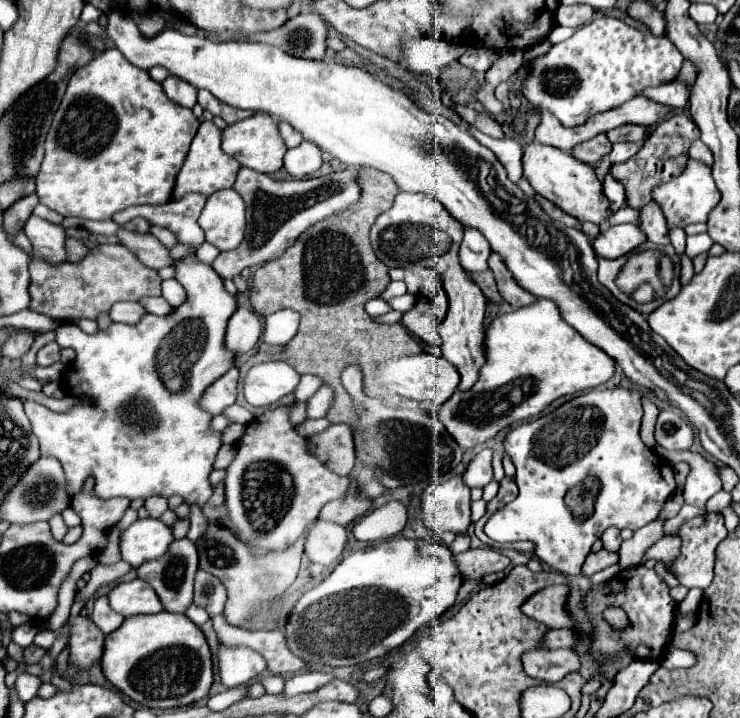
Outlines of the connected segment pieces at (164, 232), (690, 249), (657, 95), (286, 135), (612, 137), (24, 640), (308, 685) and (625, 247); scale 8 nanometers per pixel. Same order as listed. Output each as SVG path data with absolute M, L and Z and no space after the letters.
M153 225L153 227L151 227L151 233L153 233L153 235L155 235L155 237L161 241L161 243L165 243L165 247L169 247L169 249L171 249L171 247L177 243L177 237L175 237L175 235L173 235L169 229L155 227L155 225Z
M701 233L701 235L695 235L695 237L687 237L687 249L685 249L685 255L687 257L695 257L699 253L707 253L711 249L713 241L707 233Z
M667 83L659 87L649 87L641 91L643 97L653 97L653 101L661 101L661 105L669 105L673 111L683 111L687 105L687 89L679 83Z
M279 121L279 131L281 131L287 147L297 147L303 141L301 133L297 133L297 129L293 129L287 121Z
M621 125L613 131L607 131L607 137L611 143L617 143L617 141L637 141L641 143L643 137L645 137L645 129L641 125Z
M25 623L25 625L13 629L11 639L13 639L13 643L17 643L19 647L25 649L25 647L29 647L29 645L33 643L33 637L35 637L37 631L39 631L39 629L37 629L33 623Z
M307 671L307 673L299 673L291 679L287 679L285 685L285 695L297 695L297 693L305 693L305 691L313 691L319 689L321 685L333 681L335 675L333 673L323 673L323 671Z
M613 225L593 239L593 251L601 259L617 259L639 247L645 239L637 225Z

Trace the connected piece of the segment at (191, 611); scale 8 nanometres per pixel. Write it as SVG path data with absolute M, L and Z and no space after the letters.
M191 605L189 609L187 609L187 613L185 613L195 625L203 625L205 621L207 621L207 615L205 615L205 609L201 609L201 607L197 607L197 605Z

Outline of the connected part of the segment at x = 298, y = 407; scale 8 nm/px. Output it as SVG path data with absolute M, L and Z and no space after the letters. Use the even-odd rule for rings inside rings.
M295 403L289 407L289 421L295 427L305 421L305 403Z

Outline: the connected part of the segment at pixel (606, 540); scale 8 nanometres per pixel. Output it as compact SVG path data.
M617 527L605 529L603 535L601 535L601 541L603 541L603 547L605 547L605 549L609 549L609 551L619 551L619 545L621 545L619 529L617 529Z

